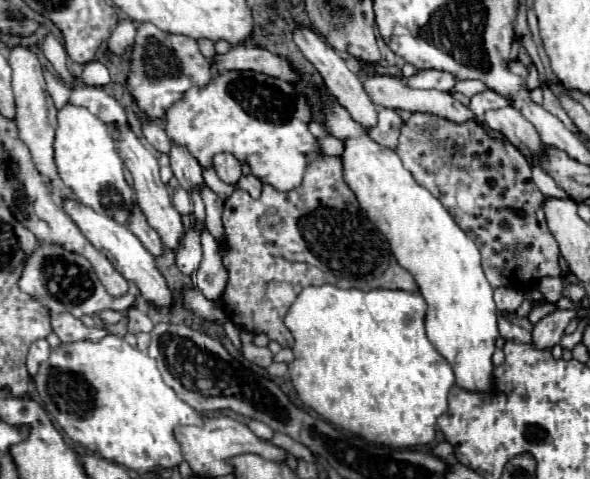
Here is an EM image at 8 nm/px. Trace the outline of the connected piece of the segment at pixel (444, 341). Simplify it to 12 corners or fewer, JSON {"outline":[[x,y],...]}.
{"outline":[[333,95],[343,177],[427,301],[457,387],[493,393],[477,245]]}

